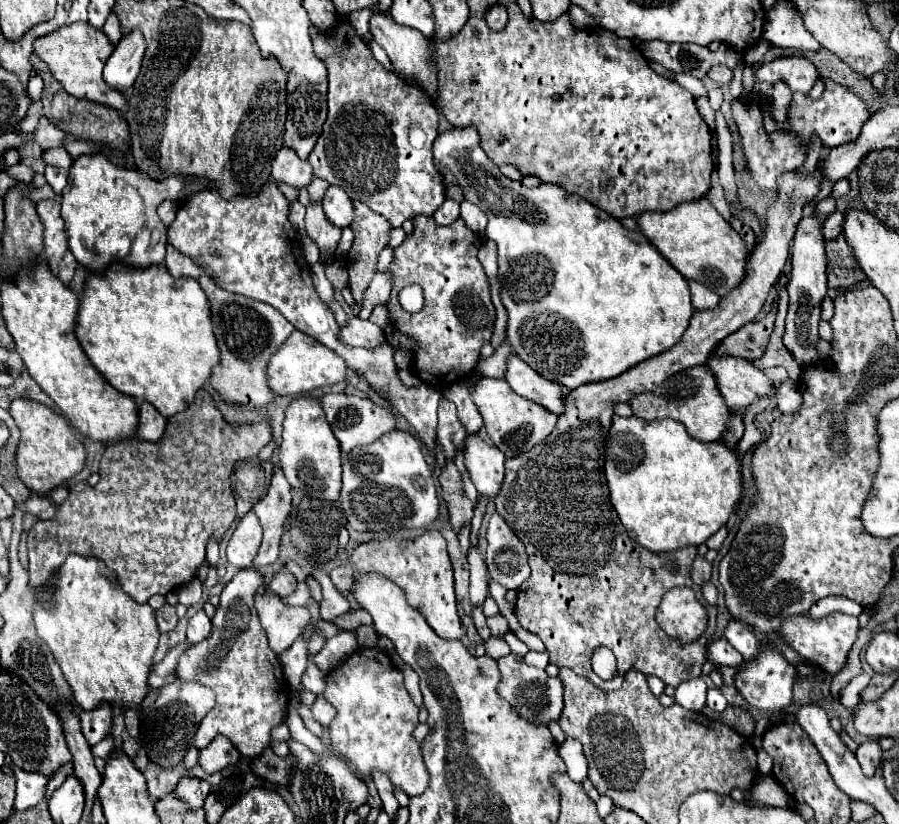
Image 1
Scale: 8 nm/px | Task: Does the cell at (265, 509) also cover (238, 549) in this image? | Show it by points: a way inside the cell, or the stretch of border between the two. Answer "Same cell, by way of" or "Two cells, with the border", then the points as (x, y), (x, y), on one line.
Two cells, with the border (252, 566), (253, 561), (255, 560), (257, 553), (259, 552), (263, 536), (263, 528), (261, 527), (259, 518), (255, 515), (255, 512), (253, 510)

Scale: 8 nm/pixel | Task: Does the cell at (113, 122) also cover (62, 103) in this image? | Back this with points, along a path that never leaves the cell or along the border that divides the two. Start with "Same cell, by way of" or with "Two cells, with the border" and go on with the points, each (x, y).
Same cell, by way of (85, 108)

